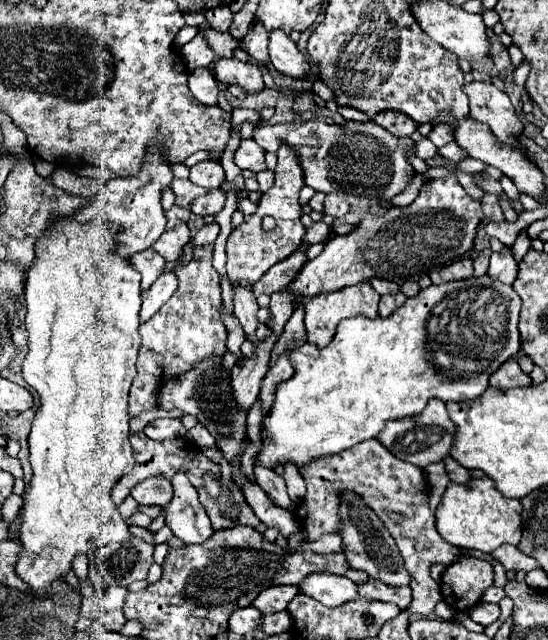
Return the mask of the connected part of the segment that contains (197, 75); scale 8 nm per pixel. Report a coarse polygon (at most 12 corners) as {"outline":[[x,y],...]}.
{"outline":[[208,67],[192,69],[192,95],[210,107],[218,105],[218,87]]}

